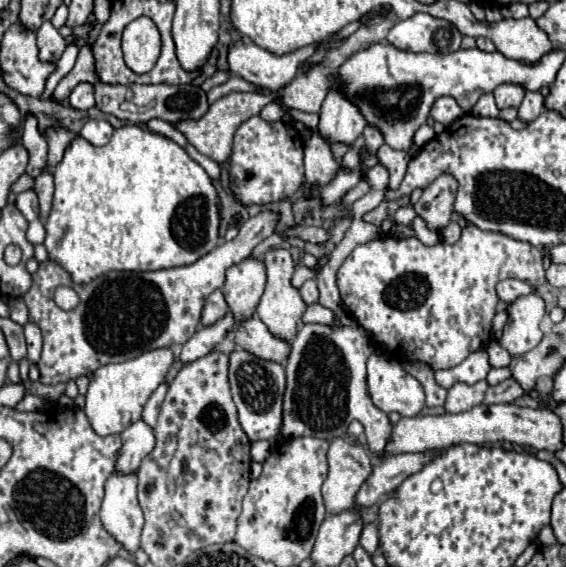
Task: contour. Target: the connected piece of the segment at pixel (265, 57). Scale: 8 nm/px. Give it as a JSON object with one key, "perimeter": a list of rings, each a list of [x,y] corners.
{"perimeter":[[[236,40],[232,42],[230,46],[230,52],[228,52],[228,64],[230,64],[230,72],[236,74],[236,76],[242,76],[244,80],[264,88],[264,90],[282,90],[284,86],[288,86],[296,74],[298,74],[298,64],[308,60],[316,50],[318,50],[318,42],[316,44],[310,44],[310,46],[304,46],[304,48],[298,48],[290,54],[284,54],[284,56],[278,56],[278,54],[272,54],[260,46],[256,46],[254,42],[250,40]]]}

